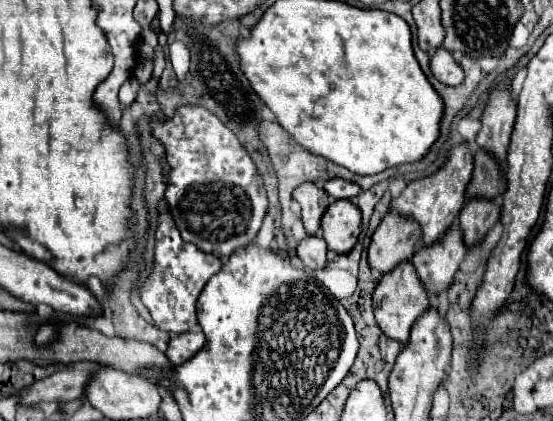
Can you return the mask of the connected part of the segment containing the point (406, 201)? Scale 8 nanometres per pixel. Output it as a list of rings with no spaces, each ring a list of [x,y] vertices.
[[[457,145],[451,149],[449,161],[441,171],[419,181],[411,181],[403,189],[403,193],[391,201],[391,209],[405,219],[415,219],[421,227],[421,243],[431,245],[445,235],[445,231],[453,225],[461,207],[465,205],[465,189],[467,183],[471,181],[471,173],[473,173],[471,151],[467,145]]]

